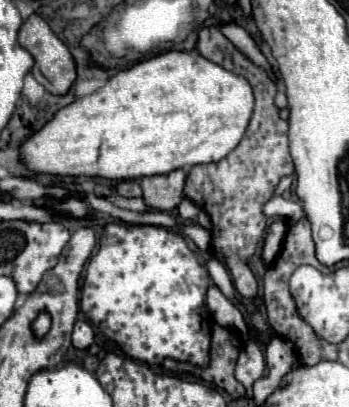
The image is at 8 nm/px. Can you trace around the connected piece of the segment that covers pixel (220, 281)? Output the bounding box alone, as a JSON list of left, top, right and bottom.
[208,258,240,304]

